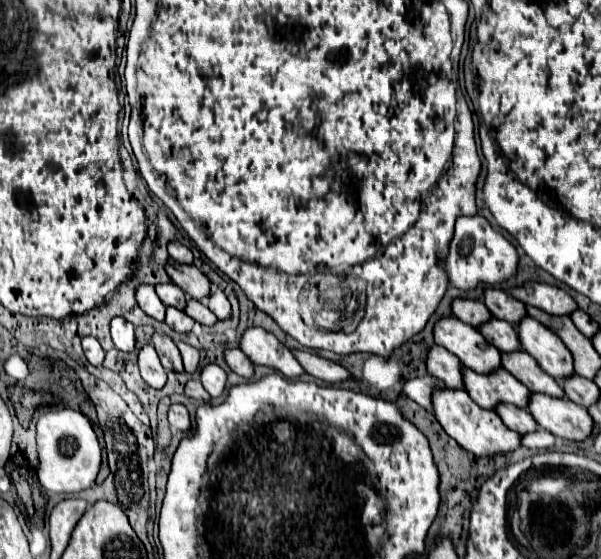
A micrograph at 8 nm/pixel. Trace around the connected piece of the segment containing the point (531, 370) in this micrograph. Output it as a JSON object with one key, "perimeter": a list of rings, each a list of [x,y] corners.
{"perimeter":[[[514,350],[514,352],[502,352],[502,366],[520,382],[524,382],[524,386],[528,386],[528,390],[532,392],[544,392],[548,396],[554,398],[564,398],[564,392],[560,388],[560,384],[548,376],[534,358],[530,358],[528,352],[524,350]]]}

